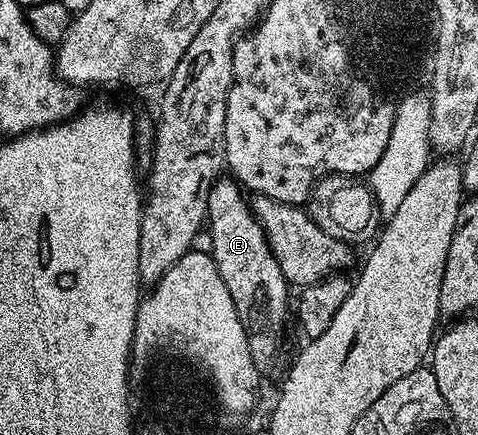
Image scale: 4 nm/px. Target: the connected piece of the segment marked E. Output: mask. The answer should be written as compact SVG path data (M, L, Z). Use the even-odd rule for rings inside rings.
M222 177L213 184L209 194L207 235L208 231L208 246L219 269L219 277L223 277L223 285L227 285L231 301L235 301L239 321L243 321L251 357L258 371L268 373L281 355L285 326L291 323L291 287L279 269L279 261L275 261L265 230L253 216L246 192L232 177Z

